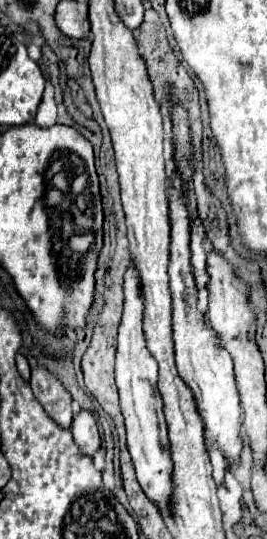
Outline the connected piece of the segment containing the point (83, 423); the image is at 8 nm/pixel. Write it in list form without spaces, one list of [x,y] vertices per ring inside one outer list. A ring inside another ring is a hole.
[[[79,411],[77,415],[73,415],[71,431],[73,431],[73,439],[79,445],[81,453],[93,457],[95,451],[101,447],[101,437],[99,437],[93,415],[89,411]]]

